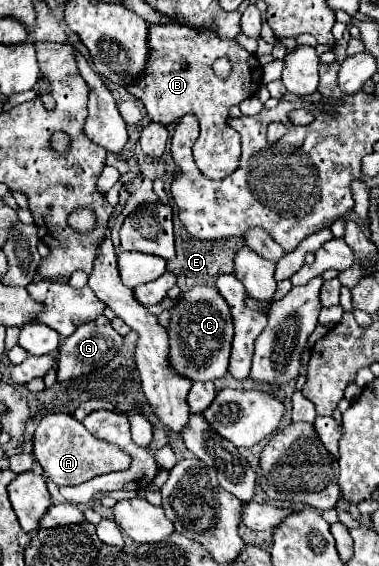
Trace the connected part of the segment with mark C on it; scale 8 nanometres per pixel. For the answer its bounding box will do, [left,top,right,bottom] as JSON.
[168,285,232,381]

